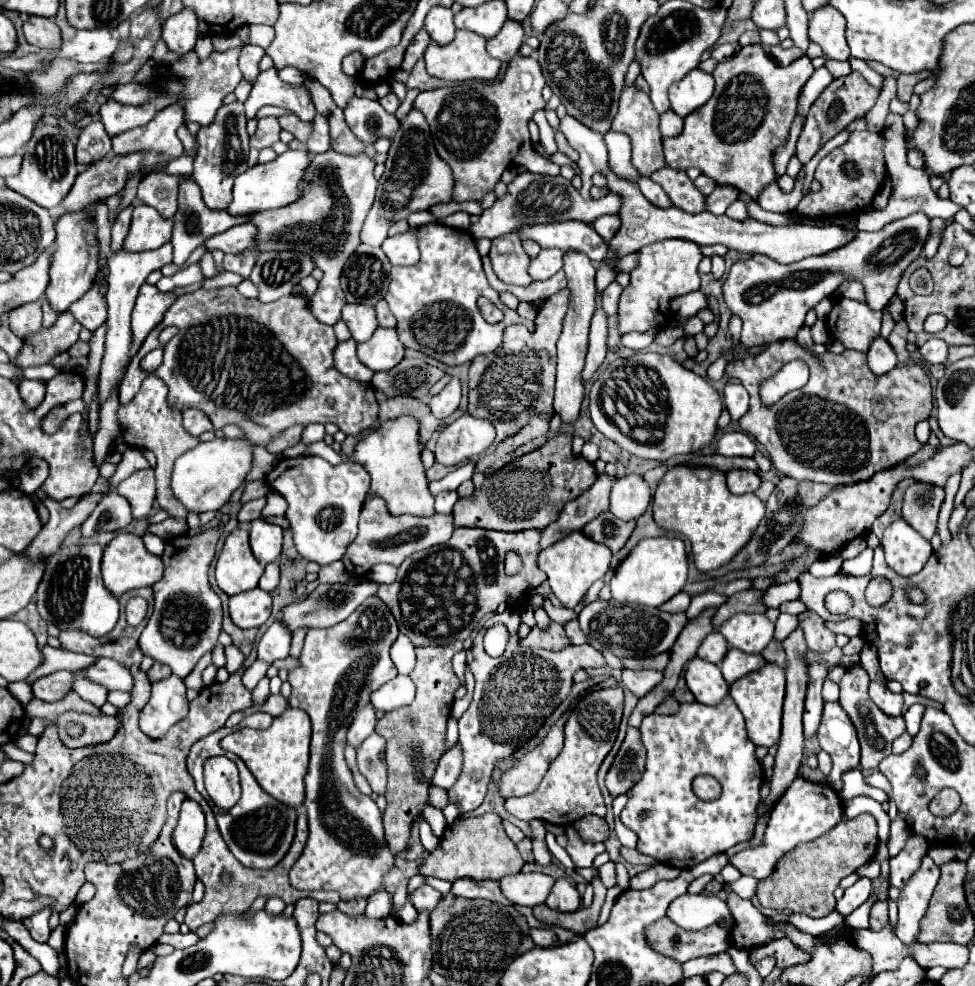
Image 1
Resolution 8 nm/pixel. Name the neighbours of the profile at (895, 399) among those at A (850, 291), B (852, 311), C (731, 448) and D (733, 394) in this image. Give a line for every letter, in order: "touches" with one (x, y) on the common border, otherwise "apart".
A: apart
B: touches (856, 349)
C: touches (748, 434)
D: touches (748, 401)

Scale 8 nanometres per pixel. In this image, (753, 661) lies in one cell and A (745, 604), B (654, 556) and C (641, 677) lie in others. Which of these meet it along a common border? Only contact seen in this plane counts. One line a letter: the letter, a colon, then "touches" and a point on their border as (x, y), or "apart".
A: apart
B: apart
C: apart

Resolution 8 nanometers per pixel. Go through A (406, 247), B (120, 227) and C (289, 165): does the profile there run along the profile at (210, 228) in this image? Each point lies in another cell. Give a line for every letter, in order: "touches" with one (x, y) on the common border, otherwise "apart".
A: apart
B: apart
C: touches (238, 214)

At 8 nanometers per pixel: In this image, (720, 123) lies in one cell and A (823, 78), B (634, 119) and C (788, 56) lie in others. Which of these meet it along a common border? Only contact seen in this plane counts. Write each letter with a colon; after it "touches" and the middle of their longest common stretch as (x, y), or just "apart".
A: touches (801, 90)
B: touches (663, 153)
C: touches (785, 65)

